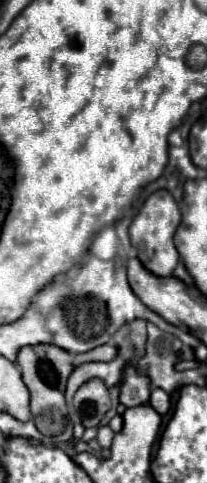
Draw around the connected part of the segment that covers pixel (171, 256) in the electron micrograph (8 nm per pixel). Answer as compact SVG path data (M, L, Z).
M166 189L154 191L144 201L142 209L138 211L138 215L134 217L134 221L130 225L130 241L138 249L138 259L150 273L154 273L158 277L172 275L176 263L179 262L179 253L174 247L174 233L176 233L178 225L180 225L180 209Z

